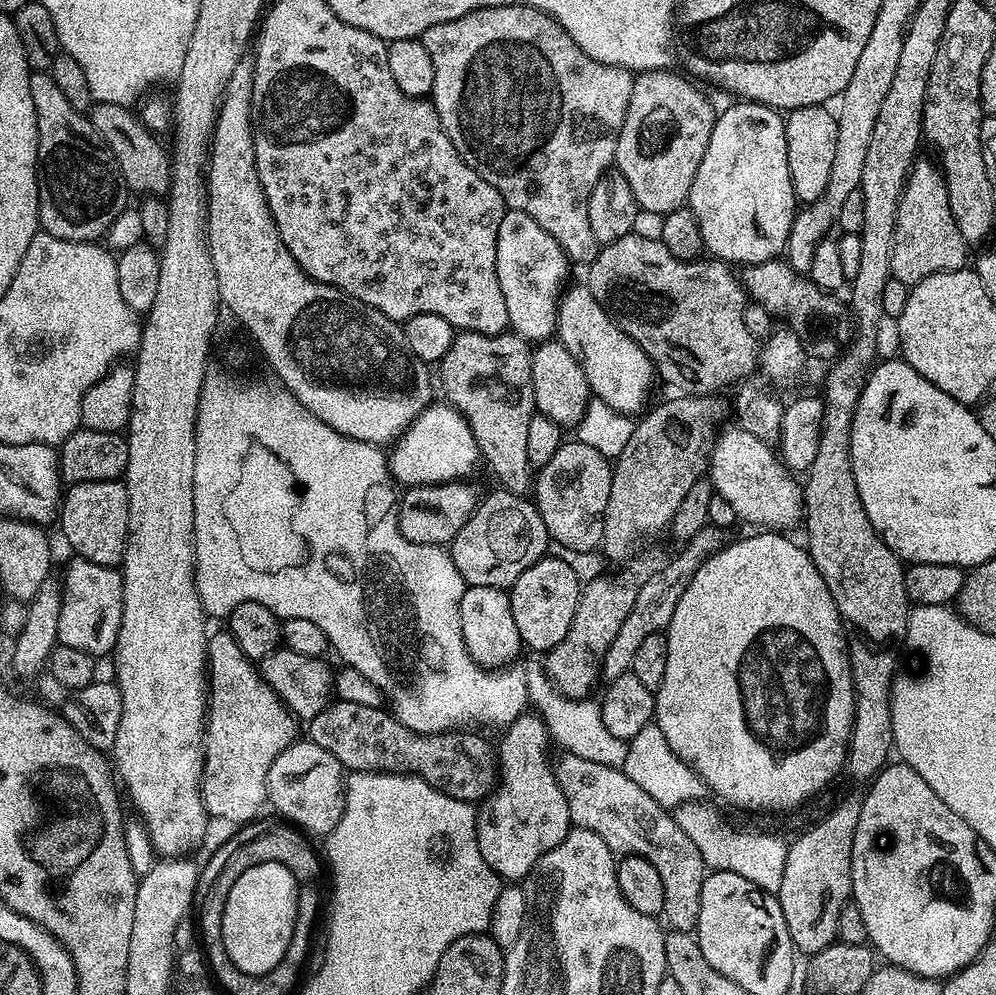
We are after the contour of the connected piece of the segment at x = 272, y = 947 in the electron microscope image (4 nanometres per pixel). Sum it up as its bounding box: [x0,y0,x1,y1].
[218,862,299,977]

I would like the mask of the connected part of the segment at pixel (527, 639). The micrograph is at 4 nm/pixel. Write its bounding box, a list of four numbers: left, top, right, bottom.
[512,554,582,654]

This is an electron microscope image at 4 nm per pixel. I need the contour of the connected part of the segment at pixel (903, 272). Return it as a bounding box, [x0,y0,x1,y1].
[890,158,969,286]

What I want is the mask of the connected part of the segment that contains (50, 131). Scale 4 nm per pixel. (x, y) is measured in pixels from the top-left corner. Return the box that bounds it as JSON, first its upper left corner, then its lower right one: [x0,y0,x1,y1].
[30,71,130,242]

